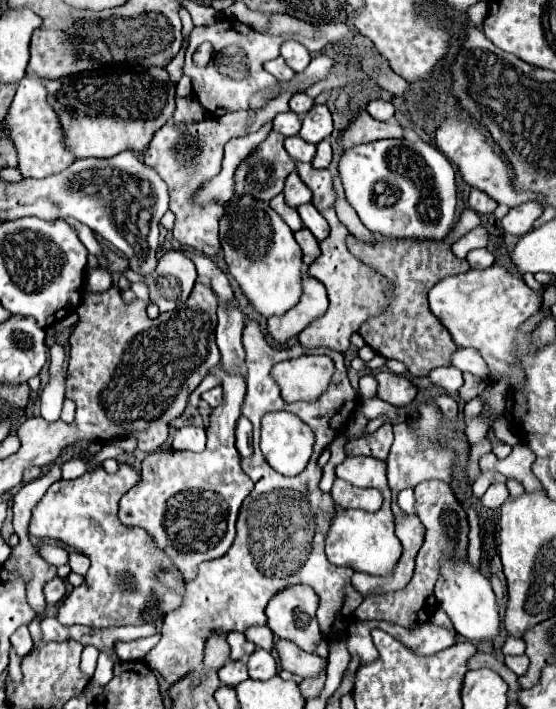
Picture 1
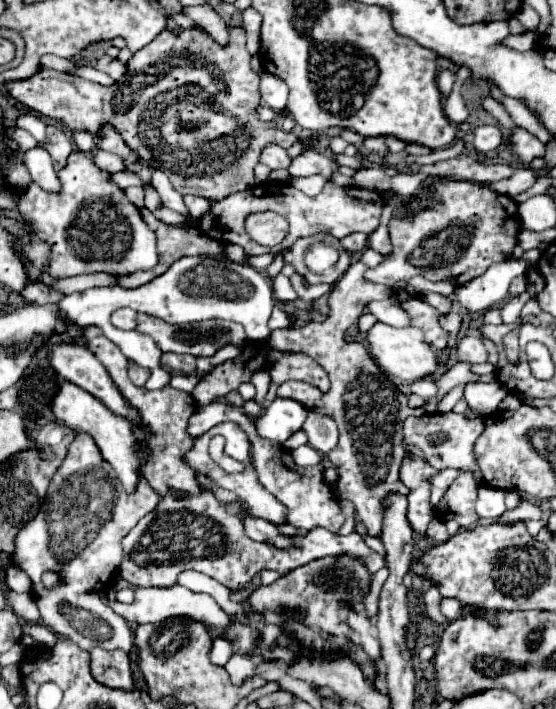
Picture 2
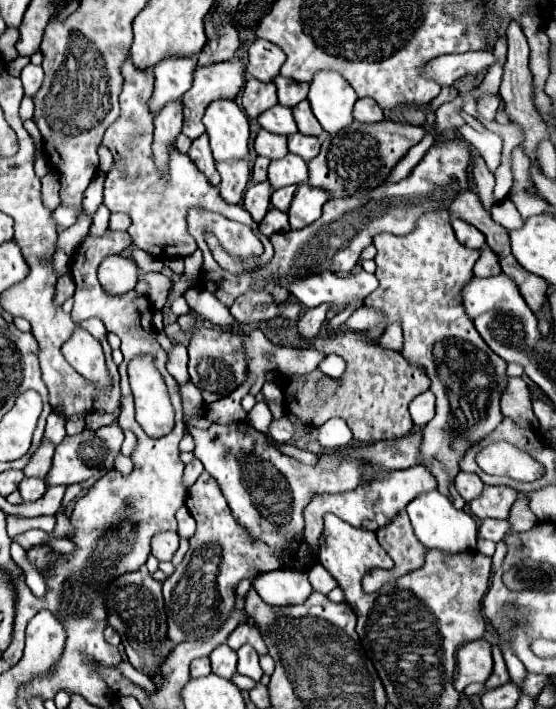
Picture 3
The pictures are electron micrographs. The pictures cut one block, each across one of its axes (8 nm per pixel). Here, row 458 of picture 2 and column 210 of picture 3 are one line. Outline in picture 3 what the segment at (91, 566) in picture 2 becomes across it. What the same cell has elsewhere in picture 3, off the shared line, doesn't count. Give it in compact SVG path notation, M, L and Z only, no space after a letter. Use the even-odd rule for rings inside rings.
M226 60L226 62L218 62L218 64L208 64L208 66L196 68L192 88L182 98L182 104L184 104L184 130L182 132L190 140L196 140L198 136L202 136L206 132L206 128L202 124L202 116L204 116L208 104L214 102L214 100L220 100L220 98L234 100L238 96L240 88L244 86L244 80L246 80L246 68L238 60Z

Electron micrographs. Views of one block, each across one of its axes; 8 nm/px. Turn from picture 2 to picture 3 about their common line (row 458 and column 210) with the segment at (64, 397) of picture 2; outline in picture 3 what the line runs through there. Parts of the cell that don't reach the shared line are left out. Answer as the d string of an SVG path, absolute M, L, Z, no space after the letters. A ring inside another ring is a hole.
M216 100L208 106L204 118L206 134L210 136L210 146L214 152L216 162L226 162L226 160L244 160L248 158L248 116L236 106L234 100Z

